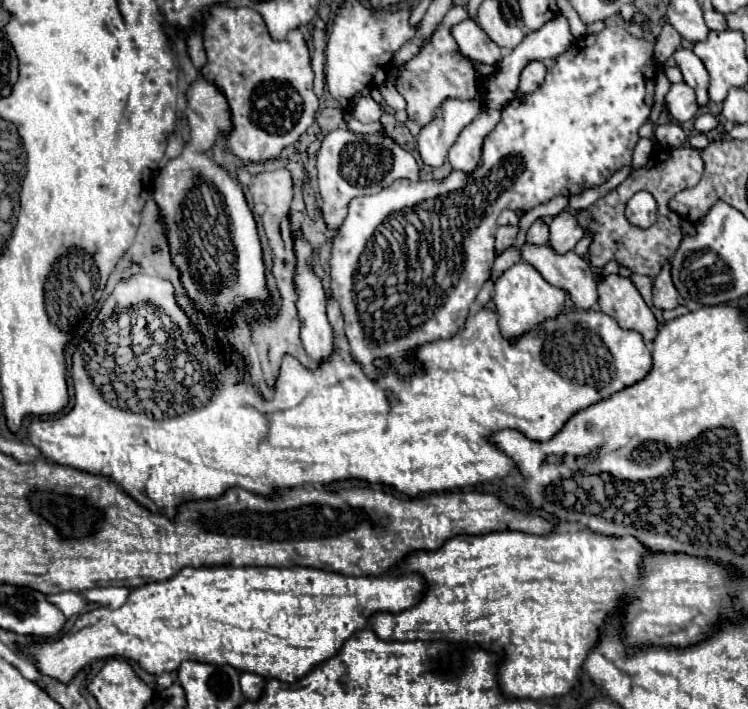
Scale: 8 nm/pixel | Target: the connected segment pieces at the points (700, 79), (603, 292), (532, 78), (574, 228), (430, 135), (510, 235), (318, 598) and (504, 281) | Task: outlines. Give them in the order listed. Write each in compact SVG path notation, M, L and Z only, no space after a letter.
M680 48L676 50L674 54L674 60L678 62L678 68L682 70L682 76L684 76L684 82L688 86L692 86L694 94L696 94L696 100L698 100L698 106L706 106L710 102L708 98L708 72L702 64L702 60L688 48Z
M612 274L598 282L598 308L616 318L620 328L636 330L642 334L648 346L652 344L658 332L658 322L628 278Z
M530 62L522 74L520 74L520 84L518 84L518 92L520 94L532 94L532 90L536 90L546 76L546 66L542 62Z
M560 212L550 220L550 240L548 244L552 246L554 252L566 254L574 250L578 240L584 236L584 230L578 226L576 216L570 212Z
M482 96L474 100L446 100L440 108L436 118L424 126L418 134L418 154L422 162L430 168L438 168L446 162L448 150L454 146L458 134L464 126L472 124L472 120L480 114L484 106Z
M500 226L496 232L496 256L502 254L506 248L510 248L516 240L518 234L518 226Z
M220 566L216 568L182 568L174 578L170 580L164 580L164 582L152 582L152 584L144 584L140 588L134 588L128 596L128 602L118 608L118 610L112 610L112 608L96 608L92 612L86 612L82 614L72 630L58 638L58 640L46 640L42 644L32 644L28 648L24 648L24 654L28 658L32 658L38 666L38 670L46 676L52 676L60 682L68 682L78 670L82 670L84 666L92 664L96 658L98 660L104 660L104 658L112 658L112 656L118 656L118 658L126 658L126 660L134 660L138 662L144 670L152 672L152 674L162 674L162 672L174 672L180 668L182 662L186 660L194 660L194 662L204 662L204 664L212 664L212 666L222 666L222 664L228 664L240 672L252 672L252 674L258 674L258 676L264 676L266 680L280 680L280 682L294 682L298 678L302 678L304 674L310 672L312 666L318 666L322 664L324 660L328 658L334 658L338 652L340 652L340 646L358 630L366 628L368 626L368 620L372 614L378 614L378 612L392 612L392 614L398 614L402 610L408 610L412 606L416 606L416 602L420 600L420 596L424 596L428 584L424 582L424 578L420 574L390 574L390 576L344 576L344 574L338 574L338 572L324 572L324 570L316 570L316 568L308 568L305 566L292 567L292 568L278 568L278 567L262 567L262 566Z
M518 262L498 278L498 282L494 284L492 300L496 304L496 314L502 334L508 338L508 342L514 342L516 338L524 336L528 330L536 328L540 322L546 322L548 318L556 318L556 314L560 314L564 308L566 292L548 284L534 266L526 262Z

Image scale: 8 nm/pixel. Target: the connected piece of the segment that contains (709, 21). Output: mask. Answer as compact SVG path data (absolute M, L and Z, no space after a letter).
M714 8L704 12L704 20L706 20L706 26L710 30L726 30L726 18L724 18L724 14L716 12Z

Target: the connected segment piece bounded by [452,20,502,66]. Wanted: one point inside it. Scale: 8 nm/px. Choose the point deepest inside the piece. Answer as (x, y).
(473, 43)

